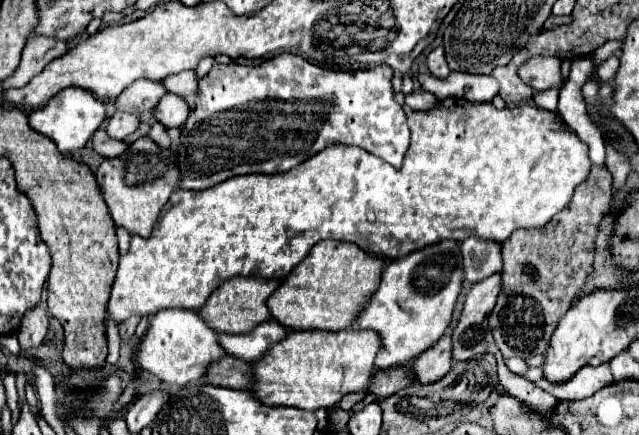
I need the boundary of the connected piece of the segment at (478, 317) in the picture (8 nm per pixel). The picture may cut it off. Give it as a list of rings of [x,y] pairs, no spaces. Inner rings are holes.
[[[494,273],[494,275],[490,275],[488,279],[472,285],[470,293],[466,295],[466,303],[464,303],[462,313],[460,313],[458,325],[456,325],[456,329],[452,331],[454,363],[458,363],[458,361],[468,361],[468,359],[474,359],[476,355],[484,355],[484,353],[494,353],[494,355],[498,355],[498,347],[494,345],[490,327],[488,327],[488,313],[494,309],[498,293],[500,293],[500,273]]]

